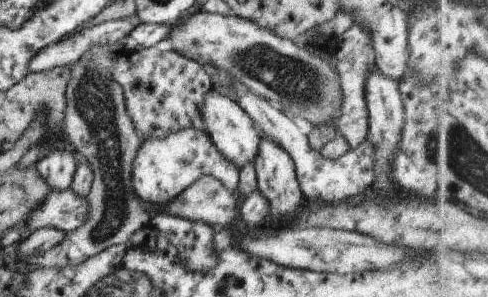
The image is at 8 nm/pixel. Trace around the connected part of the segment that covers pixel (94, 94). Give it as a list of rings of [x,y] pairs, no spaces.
[[[119,43],[107,46],[91,46],[73,64],[64,93],[66,108],[61,131],[77,153],[85,157],[92,173],[88,200],[88,212],[84,222],[75,229],[64,232],[63,239],[44,252],[29,257],[17,257],[37,267],[72,266],[85,258],[117,243],[125,243],[128,237],[148,225],[151,214],[135,195],[131,185],[132,161],[142,144],[141,137],[133,129],[125,111],[124,97],[118,83],[112,78],[111,64],[121,53]]]

